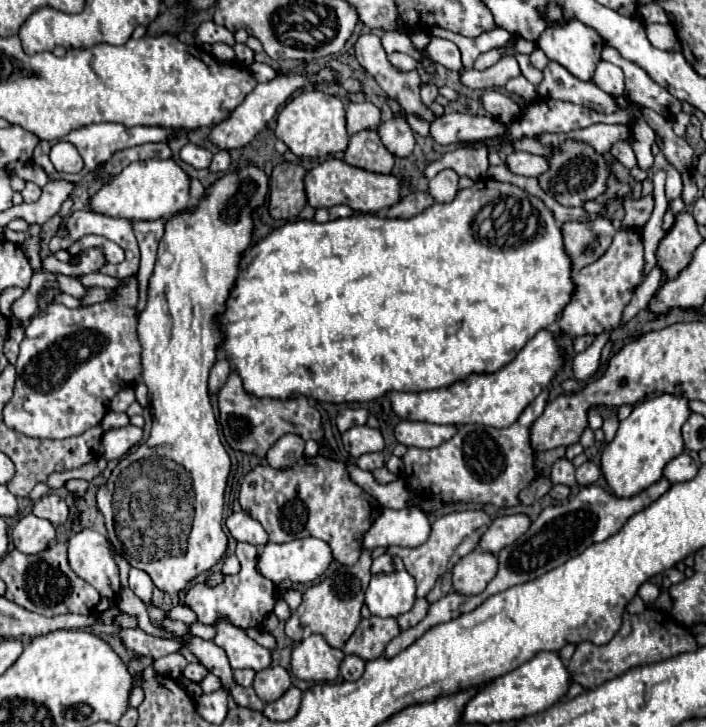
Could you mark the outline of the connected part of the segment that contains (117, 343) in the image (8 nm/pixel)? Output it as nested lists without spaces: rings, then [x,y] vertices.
[[[136,276],[124,278],[124,284],[116,286],[116,296],[106,302],[66,308],[62,304],[48,306],[38,316],[32,316],[26,326],[26,336],[20,342],[20,354],[16,362],[16,386],[14,396],[4,406],[4,424],[26,436],[36,438],[70,438],[96,426],[108,410],[108,400],[118,388],[135,384],[142,372],[141,344],[136,334],[136,304],[138,304],[138,280]]]

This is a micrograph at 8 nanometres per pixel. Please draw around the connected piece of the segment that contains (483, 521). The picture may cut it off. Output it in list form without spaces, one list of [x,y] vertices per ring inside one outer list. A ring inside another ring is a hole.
[[[462,510],[462,512],[448,512],[448,514],[442,514],[434,520],[432,524],[432,534],[430,538],[418,546],[418,548],[400,548],[400,546],[390,546],[388,552],[394,554],[394,556],[400,556],[408,574],[414,576],[416,580],[416,596],[418,598],[424,598],[432,586],[436,584],[438,576],[452,570],[452,566],[468,552],[472,552],[482,534],[486,532],[486,528],[492,524],[492,518],[484,512],[484,510]]]

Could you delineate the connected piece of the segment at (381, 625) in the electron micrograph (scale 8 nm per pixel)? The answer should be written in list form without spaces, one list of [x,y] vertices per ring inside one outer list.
[[[370,616],[362,618],[354,634],[344,644],[344,654],[356,654],[362,660],[374,660],[384,654],[386,644],[400,634],[400,626],[396,618],[380,618]]]

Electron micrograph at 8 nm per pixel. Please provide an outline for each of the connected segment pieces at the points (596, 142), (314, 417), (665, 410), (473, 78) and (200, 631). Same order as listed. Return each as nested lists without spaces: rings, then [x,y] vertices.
[[[594,124],[590,128],[584,130],[574,130],[568,134],[544,134],[540,138],[540,142],[544,144],[562,144],[564,140],[578,140],[578,142],[586,142],[592,148],[596,148],[598,154],[606,154],[618,140],[630,140],[632,138],[632,130],[630,126],[608,126],[608,124]]]
[[[236,372],[230,374],[228,382],[218,392],[218,408],[220,408],[220,426],[226,442],[232,450],[240,450],[246,454],[254,454],[258,458],[266,458],[266,452],[274,446],[274,442],[292,432],[302,436],[304,440],[316,440],[320,442],[324,438],[322,424],[320,424],[320,412],[308,404],[306,398],[296,400],[272,400],[272,398],[256,398],[250,396],[242,388],[242,380]]]
[[[664,392],[650,396],[634,406],[630,416],[620,422],[616,438],[604,448],[602,454],[602,474],[606,476],[608,486],[616,496],[630,498],[662,478],[664,466],[684,450],[680,428],[688,416],[690,408],[684,394]]]
[[[504,56],[500,58],[494,66],[486,68],[484,72],[478,72],[478,70],[462,70],[462,84],[466,84],[468,88],[504,88],[504,84],[518,76],[520,74],[520,68],[518,68],[518,62],[514,60],[514,56]]]
[[[197,621],[189,625],[188,629],[189,632],[196,634],[196,636],[200,636],[200,638],[204,638],[204,640],[212,640],[212,638],[214,638],[214,626],[200,624],[200,622]]]

